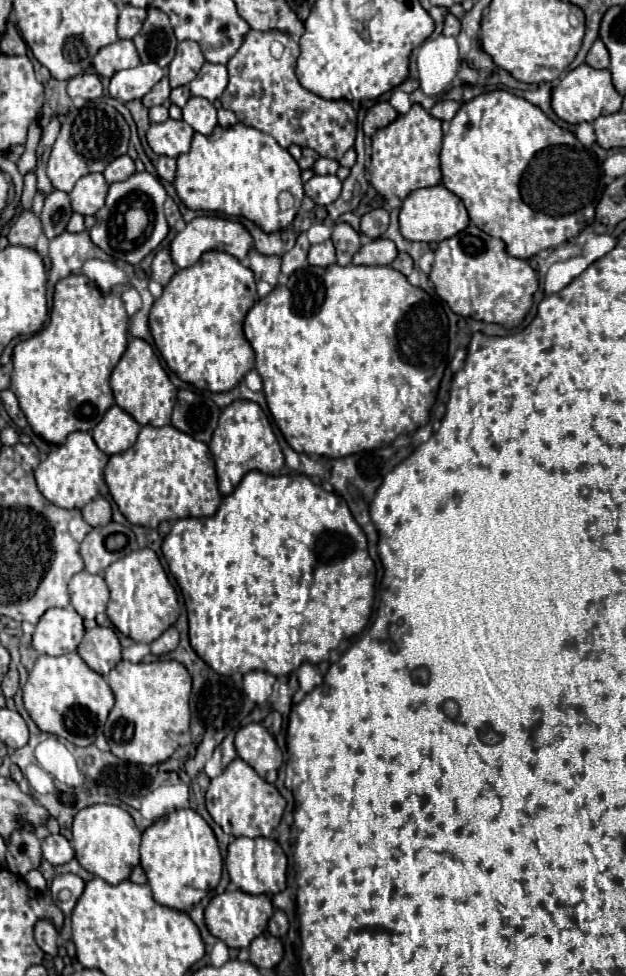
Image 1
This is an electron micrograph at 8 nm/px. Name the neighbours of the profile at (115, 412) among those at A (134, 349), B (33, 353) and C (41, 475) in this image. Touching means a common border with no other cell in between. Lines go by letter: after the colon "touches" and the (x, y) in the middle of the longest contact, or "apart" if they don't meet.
A: touches (129, 413)
B: touches (102, 417)
C: touches (98, 446)

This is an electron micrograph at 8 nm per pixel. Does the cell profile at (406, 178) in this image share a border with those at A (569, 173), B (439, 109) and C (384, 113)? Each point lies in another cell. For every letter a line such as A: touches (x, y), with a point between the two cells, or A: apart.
A: touches (439, 155)
B: touches (435, 117)
C: touches (384, 126)

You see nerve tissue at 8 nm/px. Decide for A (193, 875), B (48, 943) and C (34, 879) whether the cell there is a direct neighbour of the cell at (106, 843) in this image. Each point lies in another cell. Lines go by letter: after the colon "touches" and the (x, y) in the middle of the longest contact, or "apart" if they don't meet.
A: touches (139, 848)
B: apart
C: apart

